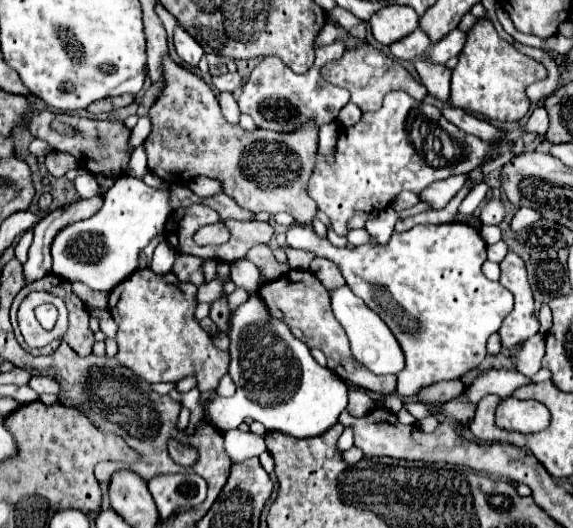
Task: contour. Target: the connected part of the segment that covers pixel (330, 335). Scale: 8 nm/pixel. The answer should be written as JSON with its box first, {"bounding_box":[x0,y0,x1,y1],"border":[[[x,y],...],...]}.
{"bounding_box":[258,270,396,394],"border":[[[290,270],[278,280],[266,282],[260,290],[258,296],[264,300],[264,304],[270,308],[270,312],[278,318],[282,318],[292,334],[308,344],[310,348],[320,348],[326,354],[328,368],[338,374],[344,382],[354,384],[358,388],[376,392],[376,394],[392,394],[396,386],[396,376],[376,376],[370,370],[366,370],[360,362],[354,360],[350,354],[348,338],[340,326],[340,322],[334,318],[332,308],[330,308],[330,294],[326,288],[320,284],[320,280],[310,272],[310,270]]]}

